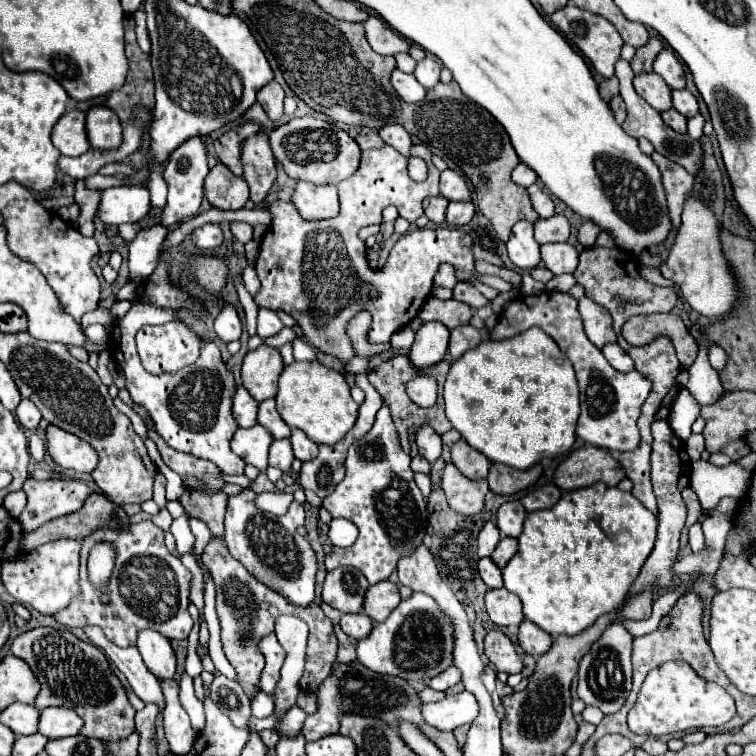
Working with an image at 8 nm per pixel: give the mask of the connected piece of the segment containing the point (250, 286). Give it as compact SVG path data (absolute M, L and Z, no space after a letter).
M248 265L248 267L244 269L244 275L242 275L242 279L244 279L244 285L246 285L248 293L254 297L254 295L258 293L258 289L260 289L260 281L258 281L258 277L256 277L256 271L254 271L254 267L252 267L252 265Z

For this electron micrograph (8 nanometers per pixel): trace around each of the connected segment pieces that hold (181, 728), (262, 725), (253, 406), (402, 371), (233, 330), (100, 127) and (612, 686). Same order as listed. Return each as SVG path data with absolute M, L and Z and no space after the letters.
M158 679L158 683L160 683L162 693L166 697L166 727L164 727L164 733L166 733L166 739L170 743L170 751L174 751L176 755L184 755L194 745L196 731L190 725L188 713L180 705L180 699L178 699L180 685L178 685L176 679Z
M290 707L290 711L286 711L284 715L276 715L272 713L266 719L258 719L258 717L250 717L248 719L248 727L254 731L264 731L264 729L272 729L272 731L280 731L280 733L288 733L288 735L298 735L302 731L304 725L304 715L298 711L298 707Z
M238 387L232 399L232 415L240 427L254 427L258 413L258 401L244 389Z
M398 355L398 357L388 359L386 363L378 365L378 367L368 375L370 383L372 383L372 385L376 387L376 391L382 395L384 403L390 407L390 413L392 413L394 425L396 425L398 435L400 435L402 449L404 449L404 452L407 454L410 453L410 445L408 445L408 427L420 427L420 425L428 424L440 435L453 428L445 415L444 401L442 401L444 379L446 379L446 375L448 375L448 367L450 367L450 363L446 363L446 361L444 361L444 363L440 363L438 367L430 367L430 369L422 371L422 373L426 373L426 375L432 375L432 377L436 379L439 387L438 403L436 403L434 407L430 407L430 409L422 409L422 407L418 407L418 405L416 405L416 403L412 403L412 399L406 395L406 383L408 383L412 377L416 377L416 375L420 373L418 369L414 369L414 367L412 367L412 363L408 361L408 357L406 357L406 355Z
M224 305L224 309L220 311L220 315L214 321L214 329L216 329L216 335L226 343L240 339L242 323L238 319L238 313L236 313L234 305Z
M90 107L86 113L86 133L92 149L116 149L122 143L122 125L108 107Z
M622 623L610 625L604 635L592 645L590 653L584 655L578 669L578 697L592 707L598 707L604 715L616 713L632 689L632 635L624 629Z

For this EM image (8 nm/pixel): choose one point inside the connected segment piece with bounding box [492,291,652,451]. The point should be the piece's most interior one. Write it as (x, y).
(611, 401)

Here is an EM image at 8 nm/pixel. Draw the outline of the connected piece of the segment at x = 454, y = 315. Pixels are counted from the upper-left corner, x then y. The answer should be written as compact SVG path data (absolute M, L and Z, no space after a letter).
M428 297L426 303L422 305L418 317L428 323L428 321L440 321L448 329L454 329L458 325L464 325L472 317L472 309L466 307L464 303L458 303L454 299L442 301L438 297Z

